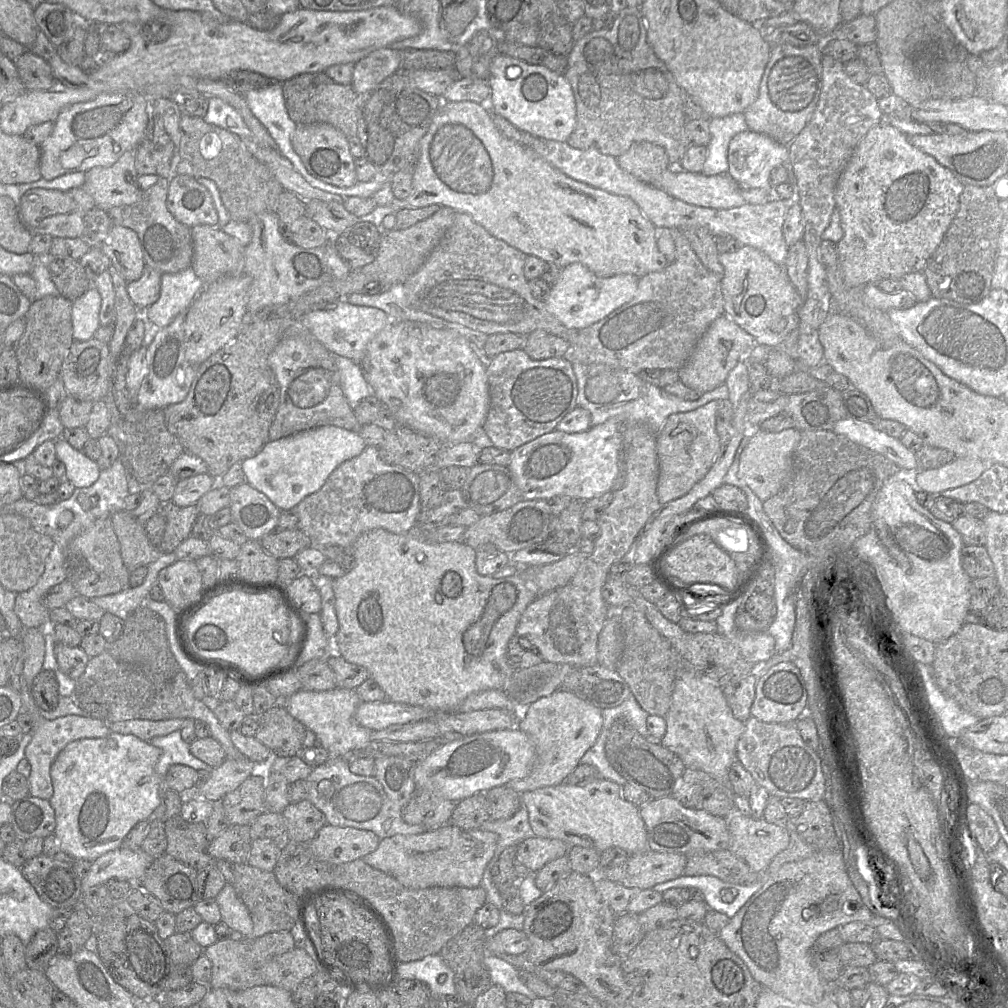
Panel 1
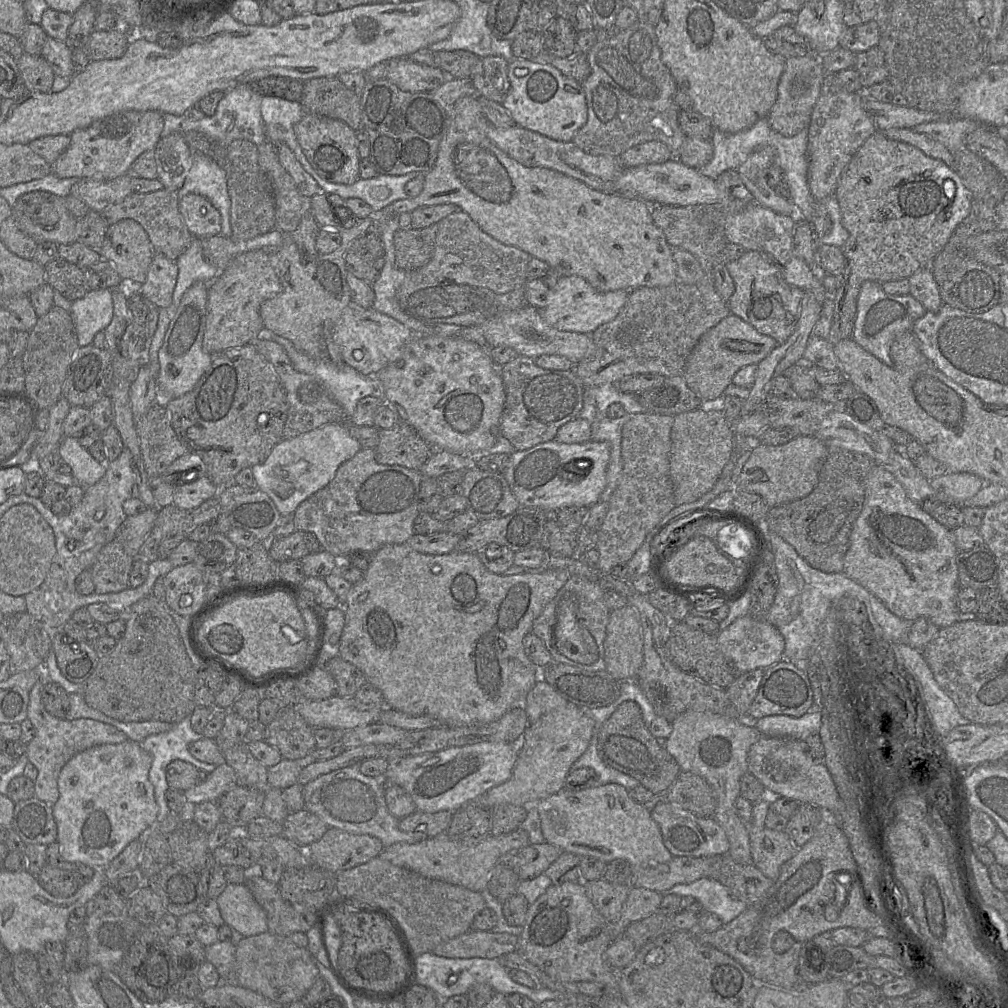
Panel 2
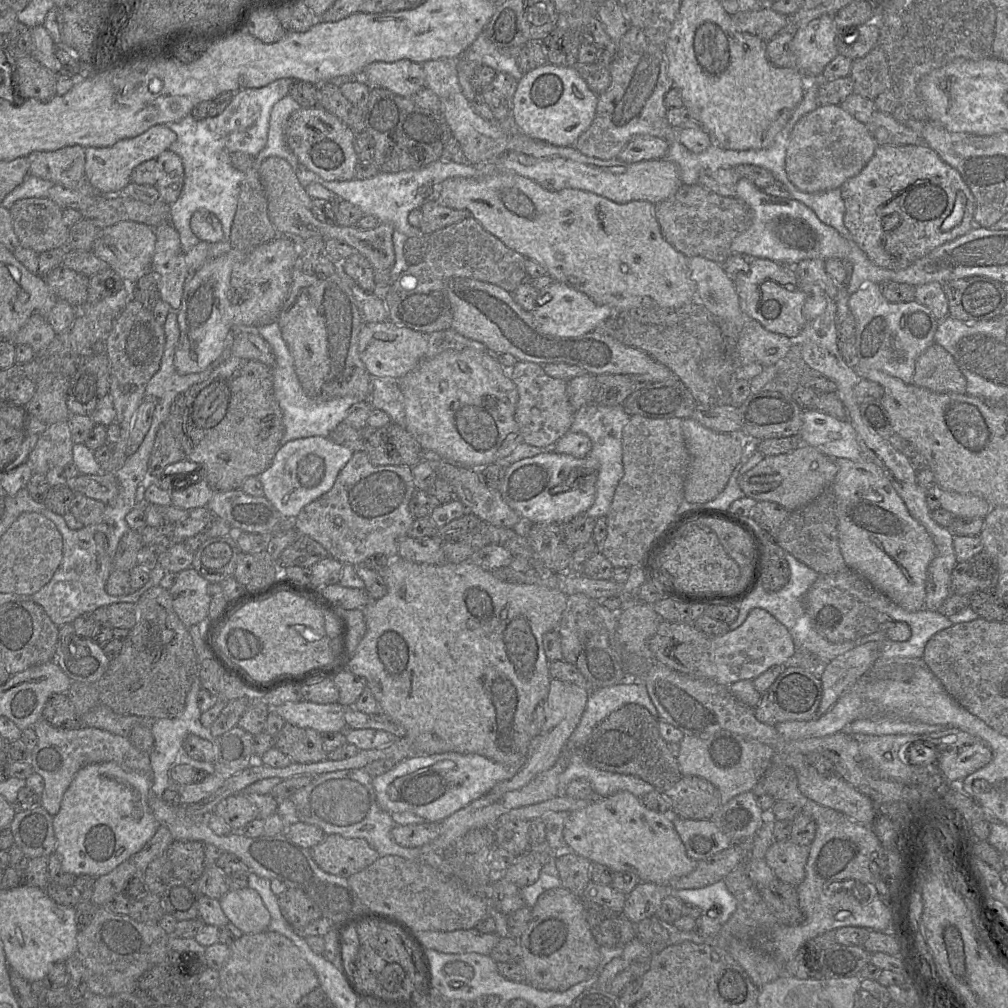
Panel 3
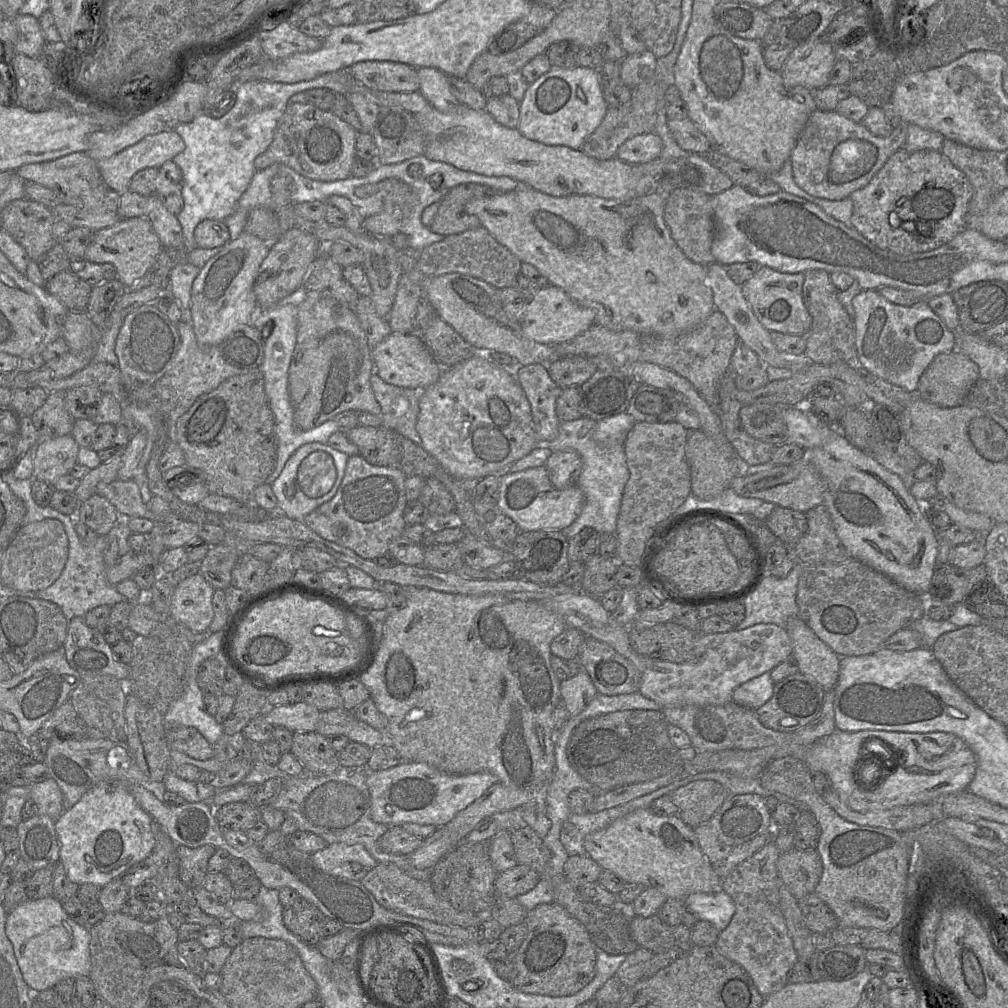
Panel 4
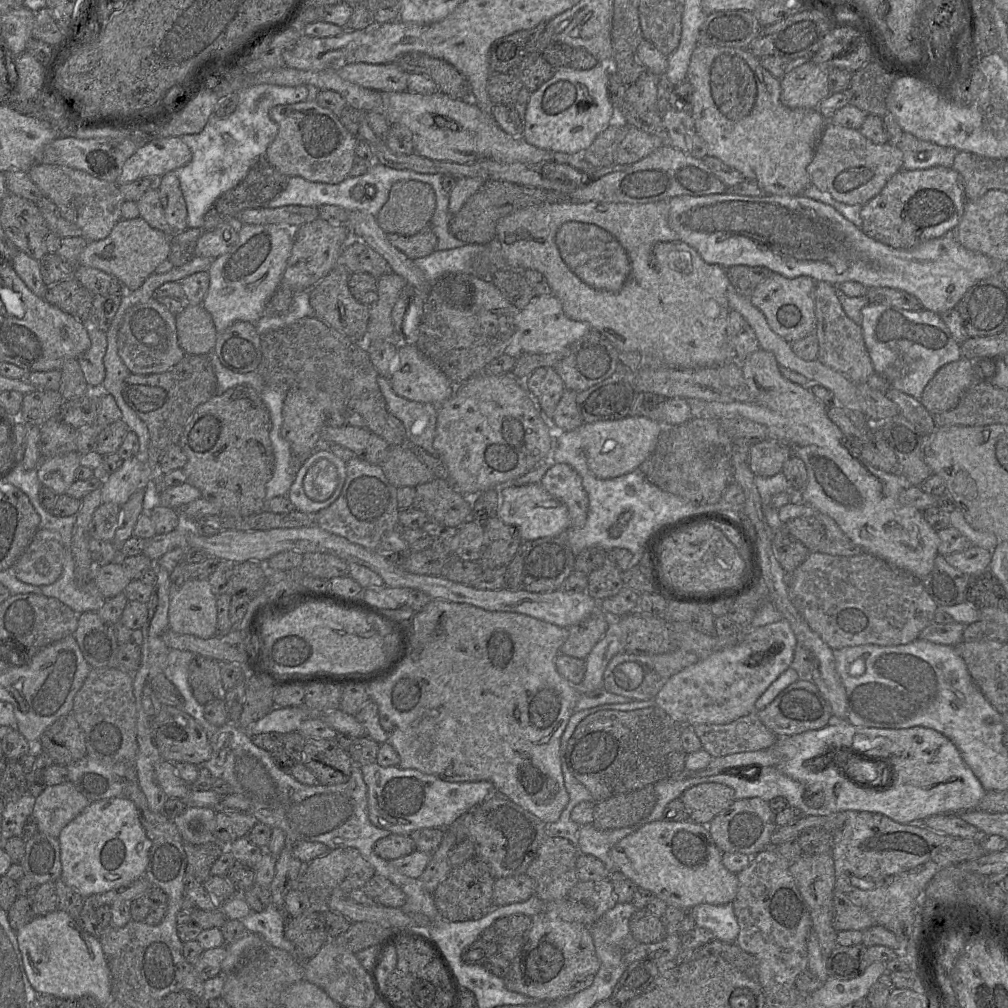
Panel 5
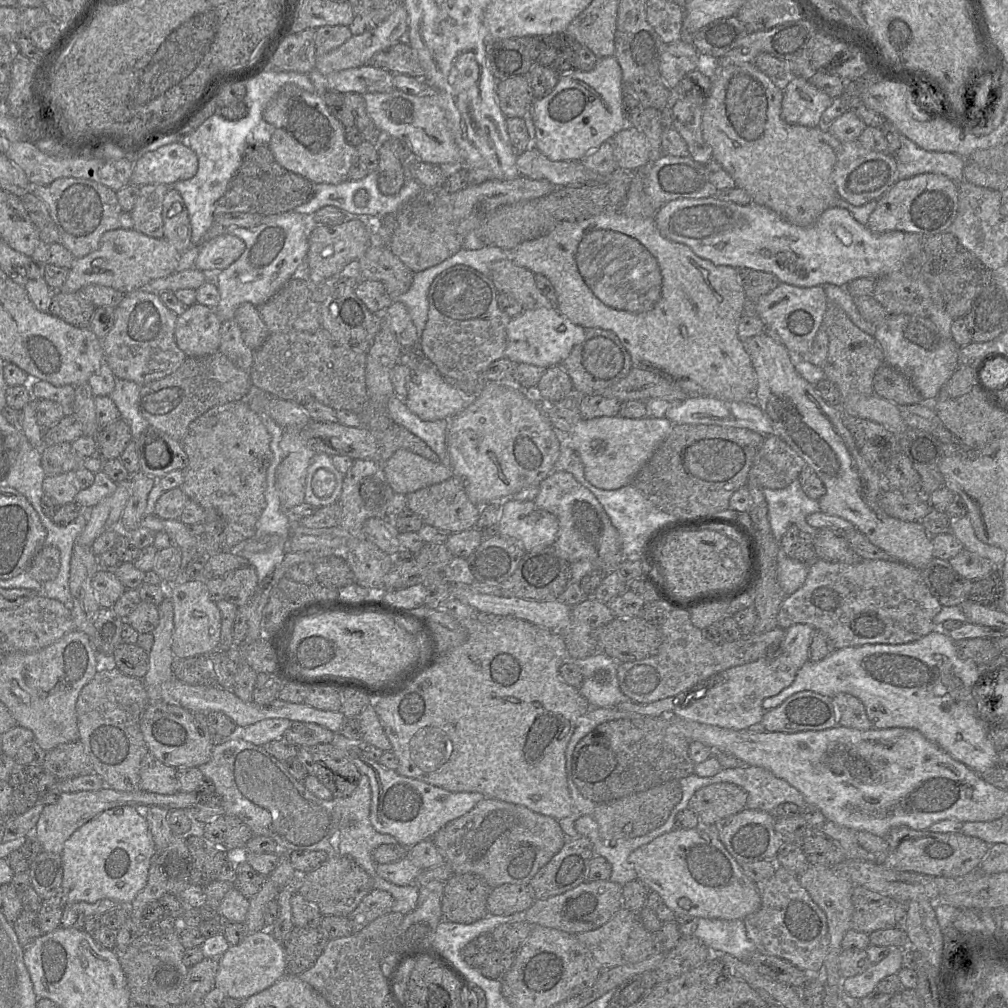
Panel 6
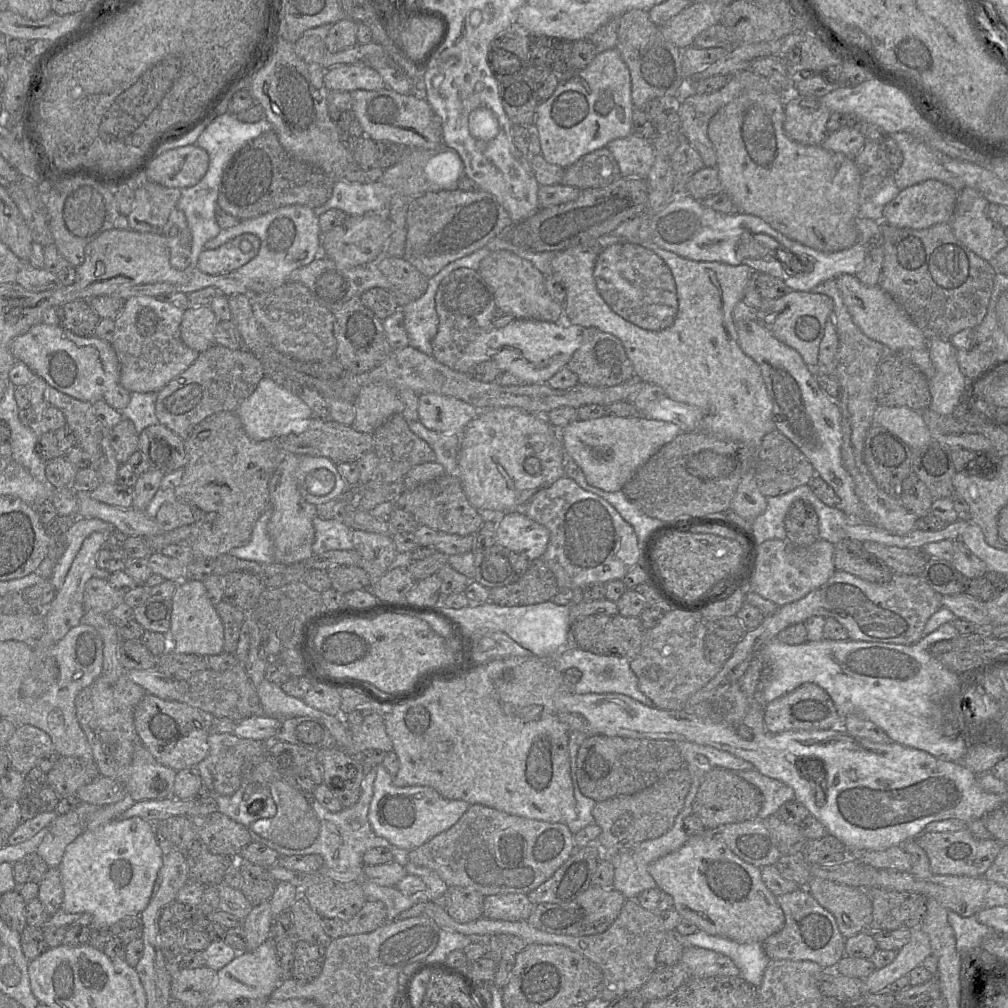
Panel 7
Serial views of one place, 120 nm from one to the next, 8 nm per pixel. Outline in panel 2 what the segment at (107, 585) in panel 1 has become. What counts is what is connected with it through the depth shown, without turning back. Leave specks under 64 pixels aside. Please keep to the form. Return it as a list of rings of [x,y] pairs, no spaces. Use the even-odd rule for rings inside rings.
[[[116,539],[104,545],[90,566],[94,593],[107,594],[127,589],[133,560]]]

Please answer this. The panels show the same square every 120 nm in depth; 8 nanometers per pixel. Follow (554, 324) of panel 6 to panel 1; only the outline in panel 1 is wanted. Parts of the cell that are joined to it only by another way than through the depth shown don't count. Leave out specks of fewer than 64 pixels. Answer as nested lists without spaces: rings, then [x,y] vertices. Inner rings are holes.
[[[581,263],[565,267],[559,279],[551,287],[546,309],[564,326],[571,330],[581,330],[629,302],[636,294],[639,277],[632,274],[619,274],[607,278],[596,276]]]

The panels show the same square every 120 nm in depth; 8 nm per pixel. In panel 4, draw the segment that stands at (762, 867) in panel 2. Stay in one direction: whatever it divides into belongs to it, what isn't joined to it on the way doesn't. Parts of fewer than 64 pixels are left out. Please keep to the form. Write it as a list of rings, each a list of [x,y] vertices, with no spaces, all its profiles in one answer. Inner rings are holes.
[[[793,848],[780,854],[777,870],[784,886],[800,900],[813,895],[823,872],[823,864],[816,849]]]

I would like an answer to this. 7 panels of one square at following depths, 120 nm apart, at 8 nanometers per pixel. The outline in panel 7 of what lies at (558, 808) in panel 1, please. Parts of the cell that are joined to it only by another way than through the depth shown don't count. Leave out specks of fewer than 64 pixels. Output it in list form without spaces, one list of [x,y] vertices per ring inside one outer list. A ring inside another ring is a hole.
[[[704,835],[691,836],[681,848],[651,863],[648,870],[657,888],[672,896],[673,909],[683,919],[694,923],[698,930],[710,935],[721,936],[738,943],[763,943],[784,926],[783,910],[777,897],[763,882],[761,869],[740,859],[722,841]]]

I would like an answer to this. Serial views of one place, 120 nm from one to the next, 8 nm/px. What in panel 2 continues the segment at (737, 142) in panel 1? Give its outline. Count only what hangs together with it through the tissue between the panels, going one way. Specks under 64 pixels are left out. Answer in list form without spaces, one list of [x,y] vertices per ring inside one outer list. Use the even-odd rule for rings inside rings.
[[[760,146],[737,169],[740,179],[754,198],[754,202],[779,214],[790,216],[795,223],[805,220],[792,200],[780,196],[767,183],[767,171],[775,165],[775,151],[771,146]]]

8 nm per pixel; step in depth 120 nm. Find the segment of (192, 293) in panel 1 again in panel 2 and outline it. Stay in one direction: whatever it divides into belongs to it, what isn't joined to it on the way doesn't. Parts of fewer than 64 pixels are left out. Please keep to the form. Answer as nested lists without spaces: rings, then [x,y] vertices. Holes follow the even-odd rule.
[[[193,237],[188,248],[176,260],[178,276],[173,292],[171,305],[166,308],[167,313],[174,315],[180,301],[189,287],[196,282],[211,283],[220,273],[220,270],[206,261],[203,256],[200,238]]]

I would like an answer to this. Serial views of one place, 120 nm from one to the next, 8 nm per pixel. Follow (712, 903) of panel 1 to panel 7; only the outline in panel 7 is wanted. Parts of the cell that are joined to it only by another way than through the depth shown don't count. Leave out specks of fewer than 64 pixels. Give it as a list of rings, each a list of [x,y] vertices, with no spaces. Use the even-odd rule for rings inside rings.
[[[702,930],[679,936],[684,947],[697,947],[712,950],[729,957],[739,969],[739,977],[759,988],[764,971],[770,963],[762,943],[738,943],[730,939],[710,935]]]

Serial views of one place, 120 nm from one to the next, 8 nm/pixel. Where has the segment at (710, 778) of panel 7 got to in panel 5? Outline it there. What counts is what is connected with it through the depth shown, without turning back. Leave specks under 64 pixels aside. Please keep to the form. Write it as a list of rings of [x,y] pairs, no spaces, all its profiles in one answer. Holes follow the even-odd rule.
[[[702,783],[685,790],[679,797],[686,807],[689,819],[708,825],[735,800],[732,788],[720,783]]]

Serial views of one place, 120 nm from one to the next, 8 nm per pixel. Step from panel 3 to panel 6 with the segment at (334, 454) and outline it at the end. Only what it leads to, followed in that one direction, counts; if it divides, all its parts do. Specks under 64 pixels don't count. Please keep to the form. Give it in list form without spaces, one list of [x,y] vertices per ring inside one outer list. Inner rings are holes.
[[[316,453],[307,469],[304,502],[315,508],[336,503],[344,478],[345,474],[335,468],[330,455]]]

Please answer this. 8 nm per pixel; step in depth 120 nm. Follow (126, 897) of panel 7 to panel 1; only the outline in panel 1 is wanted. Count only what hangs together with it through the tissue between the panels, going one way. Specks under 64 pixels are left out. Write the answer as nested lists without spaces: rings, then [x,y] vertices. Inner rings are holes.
[[[111,732],[106,737],[100,738],[83,738],[68,743],[56,756],[51,768],[50,775],[53,785],[53,795],[49,799],[49,803],[55,812],[56,827],[54,835],[59,842],[59,849],[75,859],[85,859],[93,862],[95,859],[105,854],[108,851],[119,848],[123,839],[129,831],[140,821],[146,820],[151,813],[159,806],[159,786],[160,777],[155,771],[155,765],[161,755],[161,749],[153,746],[148,741],[139,739],[134,735],[120,734]]]

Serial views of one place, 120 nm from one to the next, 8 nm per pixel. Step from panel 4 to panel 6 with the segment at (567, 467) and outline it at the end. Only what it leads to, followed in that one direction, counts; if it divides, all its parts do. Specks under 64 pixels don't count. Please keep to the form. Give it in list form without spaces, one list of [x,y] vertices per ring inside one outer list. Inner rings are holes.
[[[552,471],[541,482],[534,502],[539,508],[553,513],[558,518],[559,530],[553,546],[569,563],[590,560],[599,567],[595,569],[611,572],[623,561],[622,540],[618,530],[595,495],[571,473]]]

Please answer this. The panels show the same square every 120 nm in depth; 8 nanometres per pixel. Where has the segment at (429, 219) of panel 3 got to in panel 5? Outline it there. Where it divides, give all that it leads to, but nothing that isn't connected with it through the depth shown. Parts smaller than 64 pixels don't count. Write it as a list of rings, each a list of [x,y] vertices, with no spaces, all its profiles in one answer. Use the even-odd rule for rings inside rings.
[[[486,180],[460,211],[451,217],[449,229],[465,244],[487,244],[496,238],[497,223],[504,216],[530,206],[565,202],[569,202],[569,196],[558,191],[526,187],[505,181]]]

